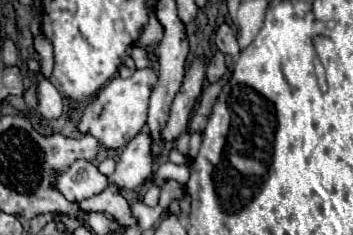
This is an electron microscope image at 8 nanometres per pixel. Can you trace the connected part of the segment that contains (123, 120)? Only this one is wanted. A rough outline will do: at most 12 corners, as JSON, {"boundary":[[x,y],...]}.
{"boundary":[[154,70],[100,88],[76,128],[108,150],[146,124]]}

